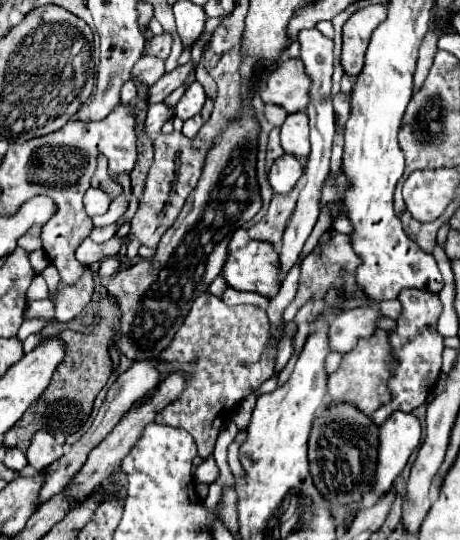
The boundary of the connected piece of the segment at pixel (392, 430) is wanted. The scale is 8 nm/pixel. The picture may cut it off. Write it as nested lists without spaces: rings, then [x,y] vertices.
[[[393,412],[379,428],[377,476],[373,476],[373,492],[385,496],[395,478],[405,468],[411,452],[421,440],[421,424],[413,414]]]

